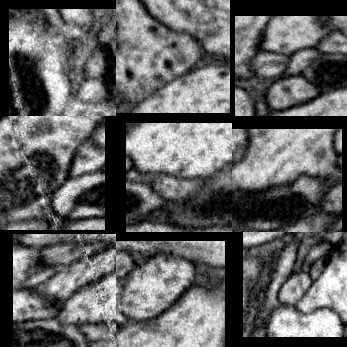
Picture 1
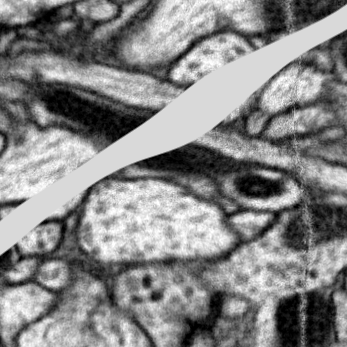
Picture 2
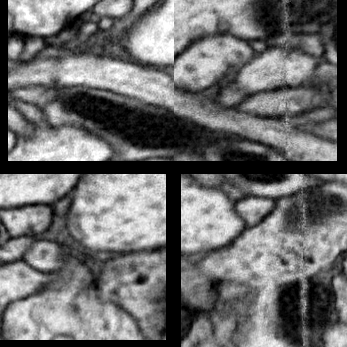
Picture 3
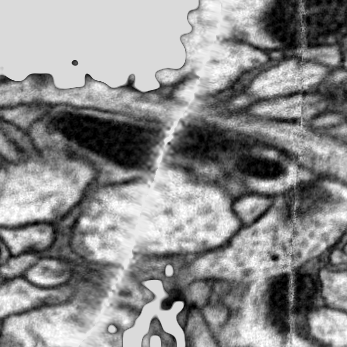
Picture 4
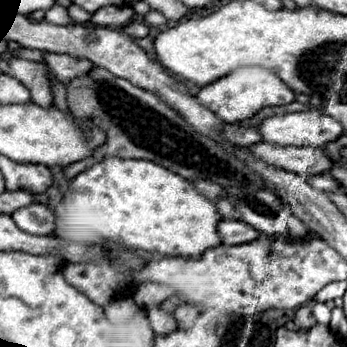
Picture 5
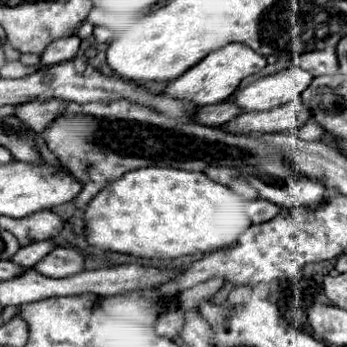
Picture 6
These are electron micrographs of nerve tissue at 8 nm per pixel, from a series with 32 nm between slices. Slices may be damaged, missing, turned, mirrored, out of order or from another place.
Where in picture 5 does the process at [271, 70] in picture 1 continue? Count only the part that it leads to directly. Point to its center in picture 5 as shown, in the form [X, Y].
[36, 219]

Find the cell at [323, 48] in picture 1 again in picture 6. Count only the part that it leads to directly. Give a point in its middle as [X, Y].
[1, 271]

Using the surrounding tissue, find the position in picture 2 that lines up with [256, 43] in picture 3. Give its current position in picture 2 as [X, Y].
[257, 40]

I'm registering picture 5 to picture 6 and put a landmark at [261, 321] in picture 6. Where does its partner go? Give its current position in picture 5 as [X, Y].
[200, 346]

